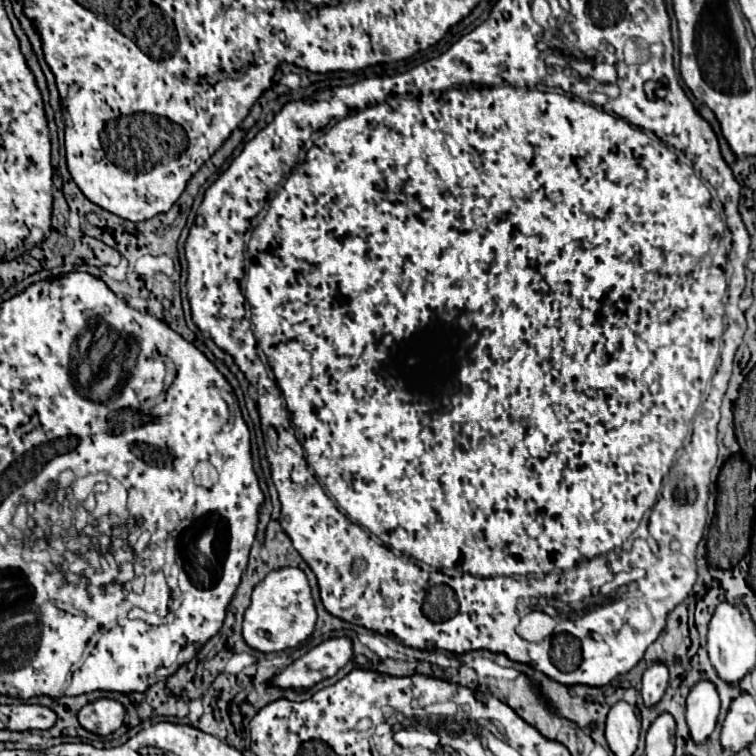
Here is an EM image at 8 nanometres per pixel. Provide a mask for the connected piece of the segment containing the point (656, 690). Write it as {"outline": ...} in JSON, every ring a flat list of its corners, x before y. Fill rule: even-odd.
{"outline":[[653,663,645,673,643,673,643,683,641,683,641,697,647,707,655,707,661,697,665,695,665,689,669,685,669,673,663,663]]}

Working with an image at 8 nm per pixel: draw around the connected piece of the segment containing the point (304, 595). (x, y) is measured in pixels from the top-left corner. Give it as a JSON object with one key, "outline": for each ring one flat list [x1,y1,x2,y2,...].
{"outline":[[285,567,271,571,253,589,251,605,243,617,243,639,251,649,259,653,277,653,303,643,313,633,315,621,317,611,305,573,295,567]]}

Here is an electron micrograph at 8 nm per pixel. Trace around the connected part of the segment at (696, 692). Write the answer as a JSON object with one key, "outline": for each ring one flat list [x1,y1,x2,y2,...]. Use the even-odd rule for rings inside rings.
{"outline":[[707,681,697,683,687,697,687,725,695,743,705,743,715,731,719,717,719,695]]}

